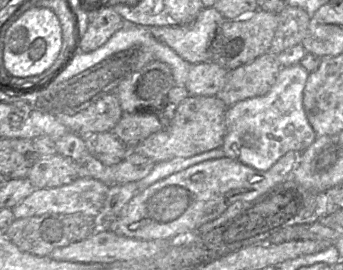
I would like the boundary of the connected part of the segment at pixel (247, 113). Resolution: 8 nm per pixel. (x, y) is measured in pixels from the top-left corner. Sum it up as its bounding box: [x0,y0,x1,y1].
[221,64,317,171]

